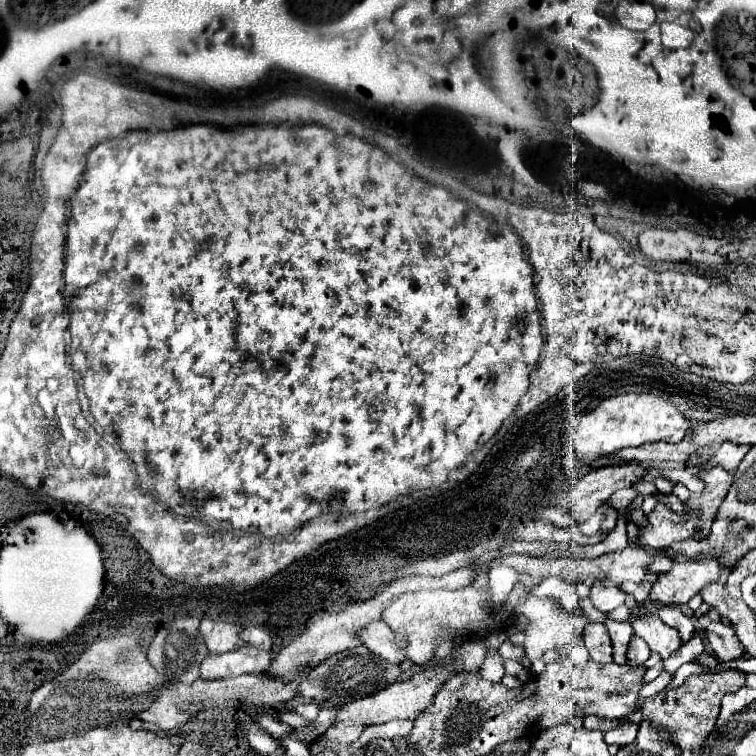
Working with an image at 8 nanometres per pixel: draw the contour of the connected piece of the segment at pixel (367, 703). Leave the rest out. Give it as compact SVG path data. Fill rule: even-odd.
M445 665L441 669L429 667L421 673L415 673L411 679L389 685L387 689L383 689L375 695L369 695L369 697L347 703L345 707L341 707L341 711L337 715L337 721L361 721L365 725L379 725L379 723L387 723L387 721L393 721L393 719L415 719L419 711L423 711L425 707L429 707L433 703L433 697L439 691L439 687L449 677L453 677L455 673L457 671L455 671L453 665Z

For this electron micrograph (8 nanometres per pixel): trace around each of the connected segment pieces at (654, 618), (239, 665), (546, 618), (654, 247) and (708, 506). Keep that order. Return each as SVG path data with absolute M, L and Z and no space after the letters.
M645 615L645 617L639 617L635 619L633 623L633 629L635 629L635 635L639 635L641 639L647 641L649 649L659 653L663 659L667 659L675 649L681 647L681 639L677 635L675 629L667 627L659 615Z
M245 645L237 651L207 655L207 659L201 663L201 679L263 673L269 669L269 663L271 663L271 651L259 649L255 645Z
M545 599L545 611L539 619L529 619L525 641L527 657L533 661L557 645L579 643L583 639L585 625L587 619L581 609L577 609L577 613L567 613L553 599Z
M647 229L639 235L639 247L641 251L655 259L655 261L687 261L687 259L697 259L697 263L709 263L711 253L705 253L697 235L697 243L693 243L693 237L687 243L687 231L683 229L675 229L675 231L667 231L667 229Z
M715 465L711 469L701 469L699 467L695 471L695 475L705 483L705 489L701 493L691 493L691 497L687 501L683 501L687 511L683 515L673 515L673 511L665 503L657 503L657 507L647 515L647 525L641 529L639 543L649 545L651 549L659 549L659 547L667 547L673 539L691 539L691 537L701 539L701 537L711 533L713 517L715 517L721 501L727 497L727 491L733 483L733 473Z

